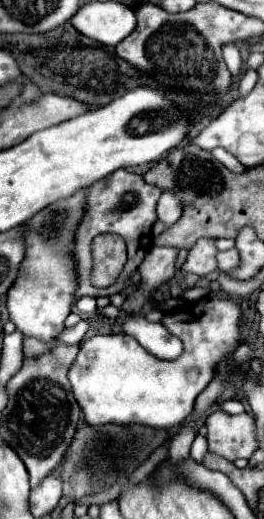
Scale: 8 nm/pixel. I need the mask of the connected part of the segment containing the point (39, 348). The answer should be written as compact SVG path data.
M25 339L25 343L23 343L23 353L25 353L25 357L39 357L39 355L43 355L45 351L49 351L49 349L53 349L55 345L45 345L45 343L37 343L35 339Z

